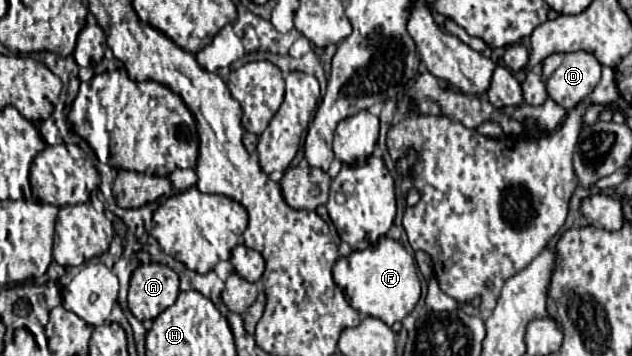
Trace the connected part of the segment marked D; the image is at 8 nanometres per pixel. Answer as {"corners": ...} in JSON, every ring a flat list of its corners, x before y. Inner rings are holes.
{"corners":[[585,50,551,54,541,62,541,66,547,94,565,110,579,104,601,78,601,64]]}

